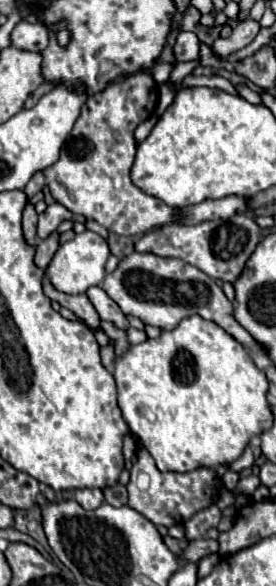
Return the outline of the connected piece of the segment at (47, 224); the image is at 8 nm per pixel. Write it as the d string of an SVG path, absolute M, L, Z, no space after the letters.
M51 204L47 206L47 210L43 214L39 214L39 226L37 226L37 236L39 238L47 238L49 234L53 234L57 230L57 226L63 220L73 220L73 222L86 223L87 219L84 216L73 214L71 210L67 210L61 204Z

